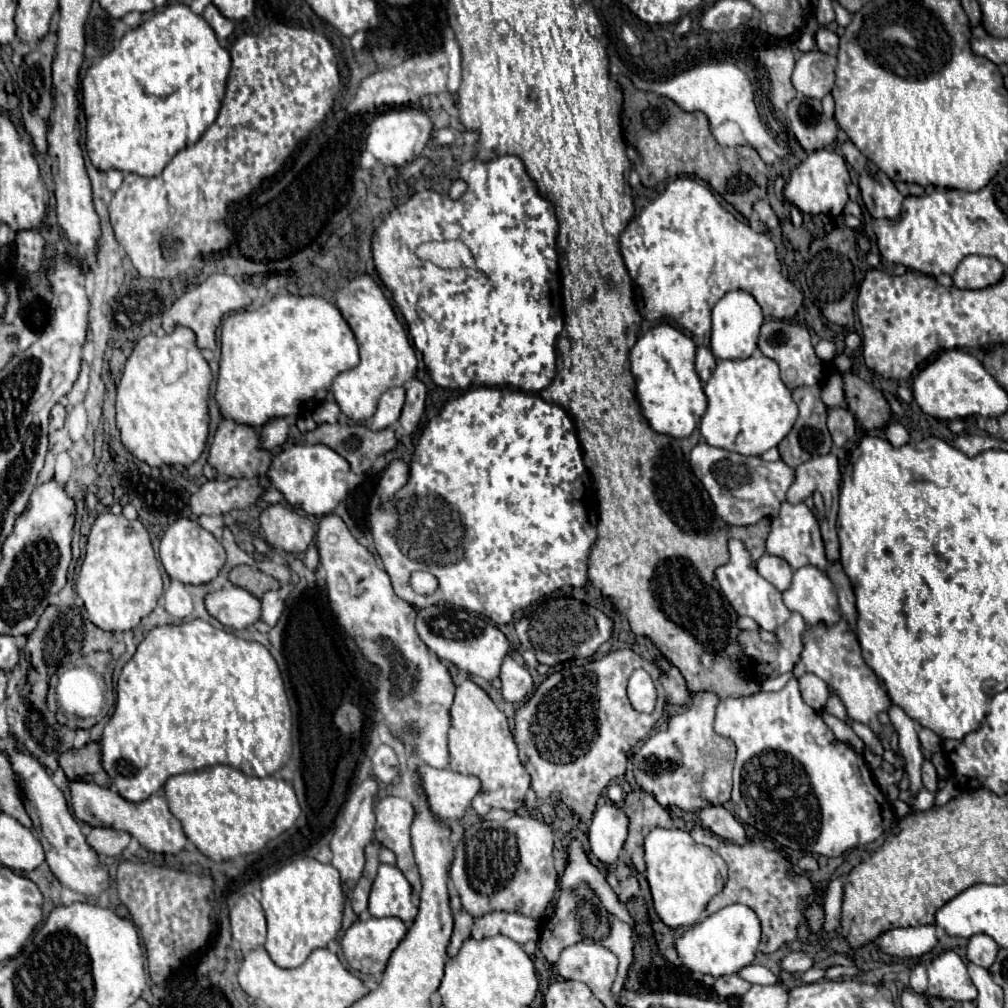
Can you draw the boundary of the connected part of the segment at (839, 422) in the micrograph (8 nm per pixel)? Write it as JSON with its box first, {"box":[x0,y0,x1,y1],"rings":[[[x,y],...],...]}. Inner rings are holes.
{"box":[828,409,856,447],"rings":[[[832,409],[828,415],[828,431],[832,435],[834,445],[842,447],[850,437],[854,437],[856,431],[856,419],[846,409]]]}

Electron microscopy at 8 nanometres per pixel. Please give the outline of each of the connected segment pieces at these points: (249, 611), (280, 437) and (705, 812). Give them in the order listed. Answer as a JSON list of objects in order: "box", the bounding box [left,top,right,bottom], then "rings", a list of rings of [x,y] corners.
[{"box":[204,585,260,629],"rings":[[[236,585],[210,591],[204,603],[214,619],[232,629],[246,629],[260,619],[260,601]]]},{"box":[260,417,296,451],"rings":[[[282,417],[282,419],[272,419],[270,423],[266,423],[260,431],[262,447],[270,451],[278,449],[287,440],[289,428],[296,420],[296,417]]]},{"box":[700,805,752,845],"rings":[[[722,805],[716,807],[706,807],[700,811],[702,825],[708,827],[712,833],[720,835],[722,839],[732,841],[734,845],[746,845],[752,839],[746,835],[746,829],[740,825],[740,821]]]}]

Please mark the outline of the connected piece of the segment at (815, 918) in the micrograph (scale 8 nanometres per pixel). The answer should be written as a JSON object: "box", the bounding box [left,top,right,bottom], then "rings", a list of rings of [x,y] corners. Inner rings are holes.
{"box":[804,899,824,933],"rings":[[[814,899],[812,905],[808,905],[806,913],[804,913],[808,925],[810,925],[810,931],[818,933],[822,929],[822,921],[824,921],[824,911],[822,911],[822,905],[818,903],[818,899]]]}

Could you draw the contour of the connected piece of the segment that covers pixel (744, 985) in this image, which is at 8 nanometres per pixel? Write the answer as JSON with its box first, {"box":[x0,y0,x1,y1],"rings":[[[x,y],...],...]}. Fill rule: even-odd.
{"box":[714,975,750,997],"rings":[[[738,975],[718,977],[714,983],[714,991],[722,997],[742,997],[750,989],[750,983],[740,979]]]}

